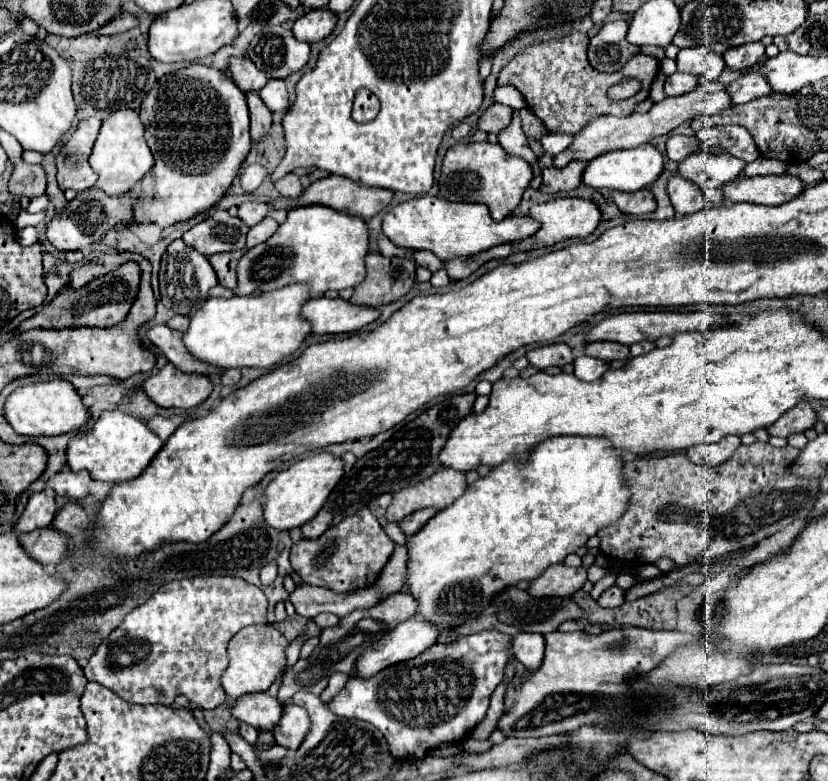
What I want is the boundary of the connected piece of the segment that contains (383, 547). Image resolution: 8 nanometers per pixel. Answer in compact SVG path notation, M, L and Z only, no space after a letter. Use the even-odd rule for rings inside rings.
M363 507L355 515L345 517L339 525L327 529L321 537L301 537L297 543L293 543L291 565L301 575L303 583L329 587L335 593L345 593L373 585L393 555L393 549L395 543L385 535L377 517L367 507Z

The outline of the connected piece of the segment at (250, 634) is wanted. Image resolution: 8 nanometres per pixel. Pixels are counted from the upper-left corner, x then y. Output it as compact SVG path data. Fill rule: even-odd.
M269 623L265 625L251 625L241 629L231 641L229 641L229 665L223 671L221 685L229 699L239 699L249 693L261 693L271 687L275 677L285 669L285 637Z

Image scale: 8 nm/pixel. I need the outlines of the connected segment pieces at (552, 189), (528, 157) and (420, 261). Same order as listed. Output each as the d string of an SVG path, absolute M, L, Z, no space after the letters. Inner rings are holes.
M573 161L563 169L555 169L555 167L545 169L539 191L547 195L559 195L559 193L569 193L577 189L581 185L585 167L587 167L585 161Z
M519 111L513 113L511 125L509 125L505 131L499 133L499 145L501 145L509 155L521 157L521 159L525 159L525 161L531 163L531 165L537 161L535 153L533 153L533 151L529 149L529 145L527 145L527 137L525 137L525 133L523 133L523 129L521 129Z
M417 251L415 261L417 261L417 265L429 269L431 273L435 273L435 271L439 271L443 267L443 261L439 261L439 257L435 257L433 253L427 253L427 251Z

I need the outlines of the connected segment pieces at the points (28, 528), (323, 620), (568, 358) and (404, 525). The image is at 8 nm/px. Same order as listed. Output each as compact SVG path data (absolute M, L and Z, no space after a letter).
M33 493L29 497L29 503L21 515L21 519L15 523L15 531L19 533L31 533L35 529L49 527L53 517L57 513L57 503L51 493Z
M321 613L321 615L317 615L313 621L315 621L321 629L327 629L327 627L337 627L341 619L335 617L335 615L331 615L331 613Z
M555 343L555 345L545 345L545 347L531 349L527 353L527 359L533 367L543 371L547 367L563 367L563 365L571 363L575 357L565 343Z
M435 509L415 511L415 513L411 513L409 517L405 517L403 521L399 521L399 527L401 527L401 531L403 531L407 537L413 537L417 531L423 529L423 525L425 525L435 513L437 513Z

